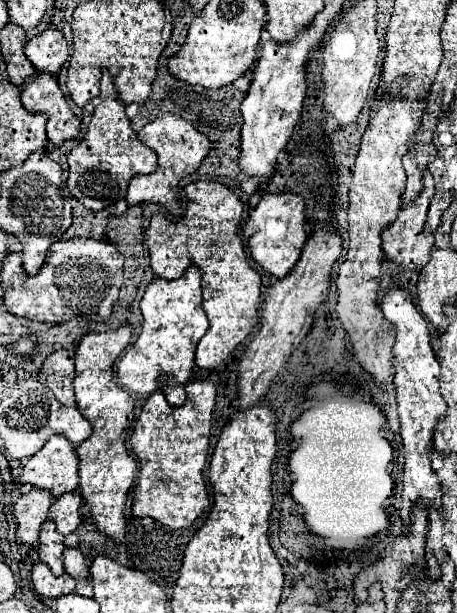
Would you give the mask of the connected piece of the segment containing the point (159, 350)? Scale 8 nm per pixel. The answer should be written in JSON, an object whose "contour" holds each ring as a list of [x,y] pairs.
{"contour":[[[191,265],[185,275],[175,281],[153,279],[139,303],[139,309],[143,317],[141,333],[135,345],[131,345],[119,359],[117,379],[121,387],[141,395],[151,395],[161,389],[165,399],[173,407],[179,407],[187,399],[183,385],[189,381],[195,365],[195,347],[207,331],[207,317],[201,307],[201,271]]]}

